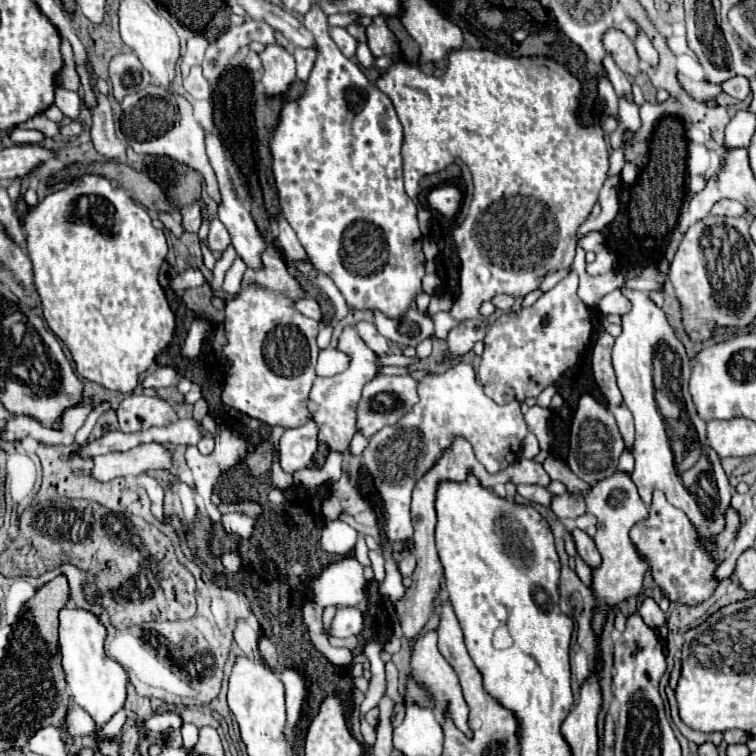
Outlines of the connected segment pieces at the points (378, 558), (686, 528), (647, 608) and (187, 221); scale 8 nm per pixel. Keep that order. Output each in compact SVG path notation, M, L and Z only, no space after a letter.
M380 550L369 551L369 558L374 572L374 579L379 583L385 578L385 560Z
M661 490L653 492L653 500L649 506L649 516L641 522L637 522L629 536L633 546L637 548L639 556L649 564L649 570L653 574L655 584L661 588L661 592L671 600L687 606L697 606L705 602L713 590L719 586L719 580L715 578L715 570L725 558L727 546L735 540L735 534L741 526L739 512L729 506L725 512L725 528L723 532L715 538L715 544L707 548L701 544L701 538L697 536L697 528L691 524L687 514L683 510L667 504L665 494Z
M645 598L643 600L643 604L641 604L641 608L639 608L639 616L643 618L643 622L649 626L649 628L653 628L653 630L657 630L657 628L661 628L663 624L665 624L665 614L661 612L661 608L655 604L655 600L651 600L651 598Z
M195 202L191 206L185 206L181 214L183 214L183 228L187 232L197 232L201 226L201 204Z

